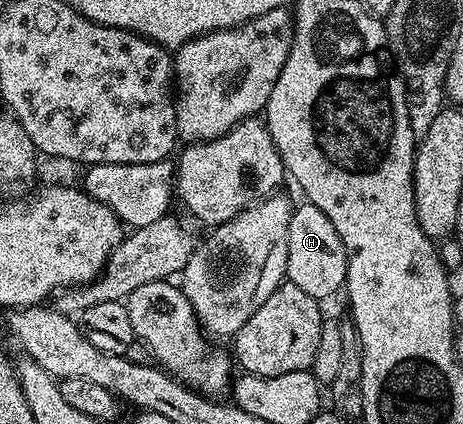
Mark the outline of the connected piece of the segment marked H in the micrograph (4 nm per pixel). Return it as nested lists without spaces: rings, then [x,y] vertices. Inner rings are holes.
[[[310,204],[296,205],[289,220],[289,252],[287,253],[286,281],[297,284],[301,292],[309,292],[316,300],[324,300],[330,294],[344,289],[347,281],[347,253],[337,228],[321,208]]]

